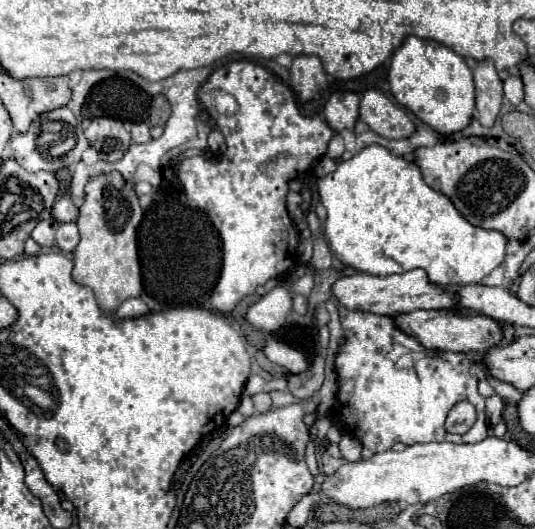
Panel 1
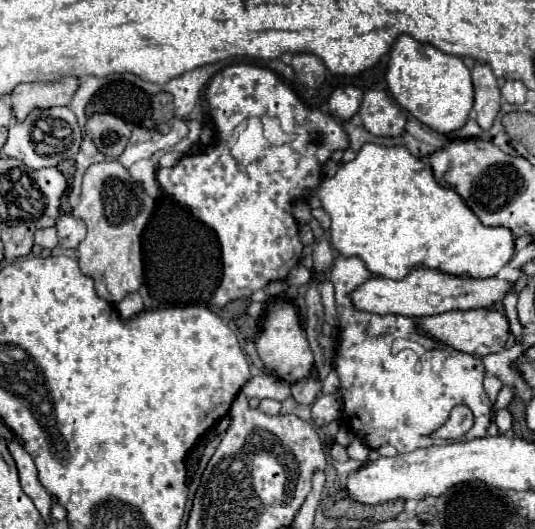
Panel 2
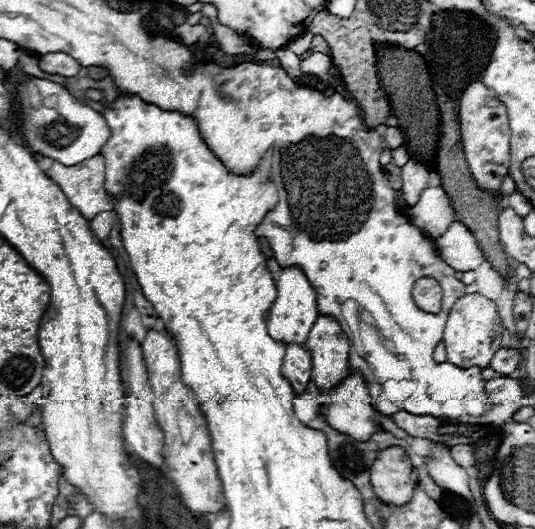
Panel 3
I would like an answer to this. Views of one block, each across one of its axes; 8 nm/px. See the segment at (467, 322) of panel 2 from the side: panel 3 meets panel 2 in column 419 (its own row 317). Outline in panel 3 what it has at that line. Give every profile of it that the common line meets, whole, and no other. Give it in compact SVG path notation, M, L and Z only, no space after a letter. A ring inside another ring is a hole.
M318 316L306 350L312 356L312 382L320 392L334 390L348 376L348 340L342 338L340 324L330 316Z

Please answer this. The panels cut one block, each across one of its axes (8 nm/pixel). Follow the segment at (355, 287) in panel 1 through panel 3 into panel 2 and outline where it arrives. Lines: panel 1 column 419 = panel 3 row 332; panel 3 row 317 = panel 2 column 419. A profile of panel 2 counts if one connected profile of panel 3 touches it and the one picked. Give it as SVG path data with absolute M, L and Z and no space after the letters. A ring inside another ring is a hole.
M416 268L404 280L388 278L370 278L352 292L352 302L358 310L372 314L402 314L410 318L436 316L450 310L474 310L490 308L500 304L504 296L512 292L512 282L500 278L470 278L470 276L452 276L440 270Z

